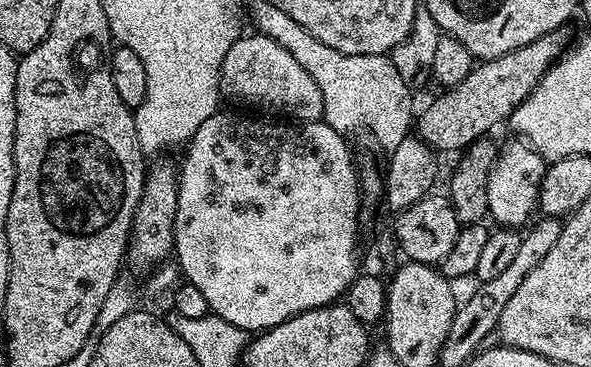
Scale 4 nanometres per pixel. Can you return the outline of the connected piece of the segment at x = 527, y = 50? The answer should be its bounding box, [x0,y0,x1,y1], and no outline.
[418,28,570,151]

